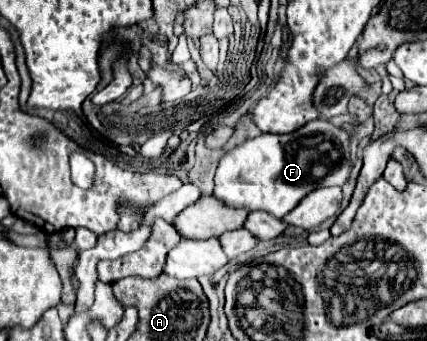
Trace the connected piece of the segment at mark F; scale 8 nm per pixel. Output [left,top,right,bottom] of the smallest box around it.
[213,119,353,219]

